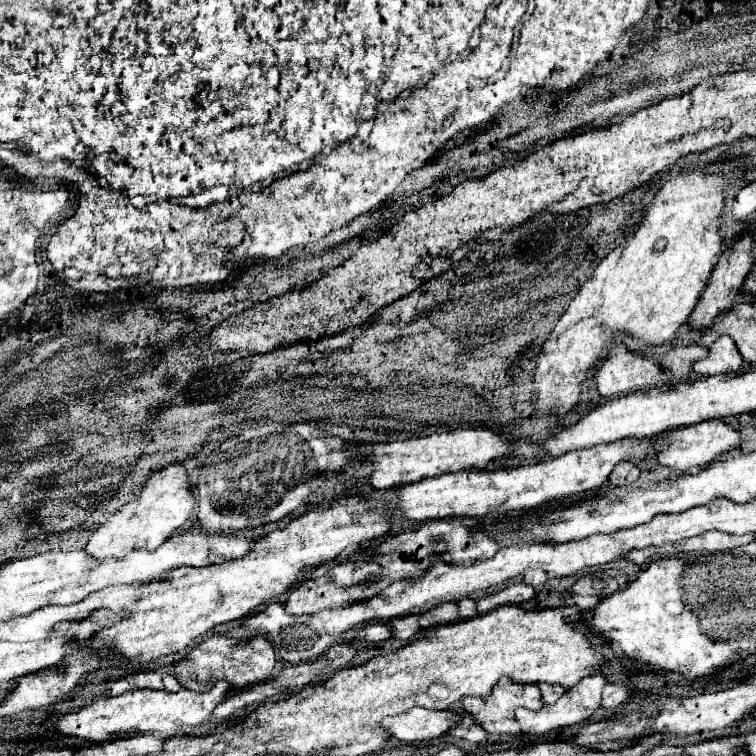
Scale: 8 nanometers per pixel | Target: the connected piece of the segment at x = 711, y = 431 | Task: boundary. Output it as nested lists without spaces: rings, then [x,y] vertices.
[[[706,420],[700,424],[668,430],[664,434],[660,434],[656,440],[656,452],[658,452],[660,464],[676,468],[680,472],[690,472],[692,468],[704,468],[718,456],[734,452],[738,448],[740,448],[740,432],[736,432],[734,428],[730,428],[718,420]]]

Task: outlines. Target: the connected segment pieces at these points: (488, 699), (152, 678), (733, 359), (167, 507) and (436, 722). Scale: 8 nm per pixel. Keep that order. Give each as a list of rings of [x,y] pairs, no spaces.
[[[500,678],[498,686],[494,686],[490,696],[468,696],[462,698],[462,708],[474,716],[476,724],[484,726],[490,734],[522,734],[520,722],[516,720],[514,712],[516,708],[528,708],[528,710],[540,710],[544,706],[540,688],[536,684],[516,684],[510,678]]]
[[[140,672],[134,674],[130,678],[124,678],[126,688],[124,690],[132,690],[132,688],[154,688],[154,690],[164,690],[162,684],[162,676],[158,672]]]
[[[730,336],[718,338],[712,348],[708,358],[700,360],[694,364],[694,372],[702,376],[716,376],[716,374],[732,374],[740,372],[744,368],[744,360]]]
[[[170,464],[160,472],[154,472],[138,498],[124,504],[118,512],[114,512],[104,524],[100,524],[88,540],[86,552],[96,560],[116,558],[122,560],[132,550],[156,550],[160,548],[176,530],[186,524],[194,512],[196,500],[190,494],[186,470],[178,464]]]
[[[412,708],[398,716],[388,716],[382,720],[382,726],[404,742],[430,740],[446,734],[452,726],[460,722],[462,714],[454,710],[428,710],[428,708]]]

